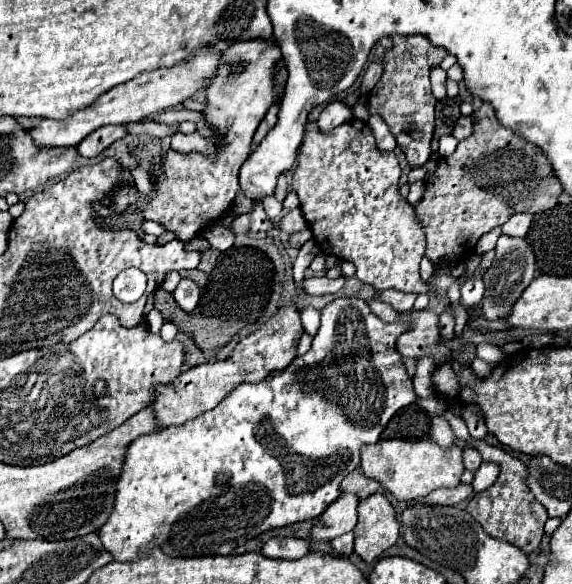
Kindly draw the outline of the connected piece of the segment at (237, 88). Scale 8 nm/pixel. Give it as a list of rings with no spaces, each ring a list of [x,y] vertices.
[[[274,39],[238,41],[228,47],[222,53],[218,75],[208,85],[206,97],[210,101],[204,111],[214,129],[218,129],[220,133],[224,133],[226,129],[226,145],[224,149],[218,149],[218,163],[212,163],[200,153],[182,155],[170,149],[164,165],[156,173],[156,193],[152,197],[140,197],[134,185],[120,185],[112,195],[114,209],[124,211],[128,205],[138,205],[144,211],[146,219],[162,223],[168,231],[174,231],[180,241],[190,241],[198,231],[206,227],[208,221],[224,215],[232,207],[236,191],[240,189],[238,171],[252,151],[252,137],[270,105],[280,97],[280,87],[274,87],[272,81],[272,71],[278,61],[282,61],[282,53]]]

